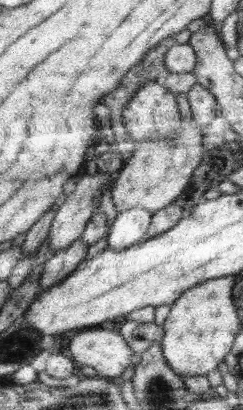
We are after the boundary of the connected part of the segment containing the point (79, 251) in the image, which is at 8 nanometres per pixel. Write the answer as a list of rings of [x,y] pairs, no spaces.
[[[79,239],[69,248],[53,252],[44,263],[38,294],[69,276],[69,273],[74,271],[77,265],[86,258],[88,246],[85,241]]]

